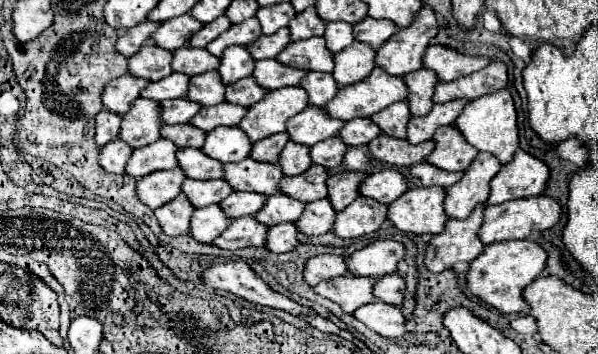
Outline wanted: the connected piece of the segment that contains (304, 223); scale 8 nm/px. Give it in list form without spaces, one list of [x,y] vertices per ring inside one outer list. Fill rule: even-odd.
[[[320,199],[320,201],[306,203],[302,217],[294,225],[298,225],[298,231],[304,235],[324,235],[330,231],[332,223],[334,223],[334,215],[336,215],[336,211],[332,209],[330,201]]]

